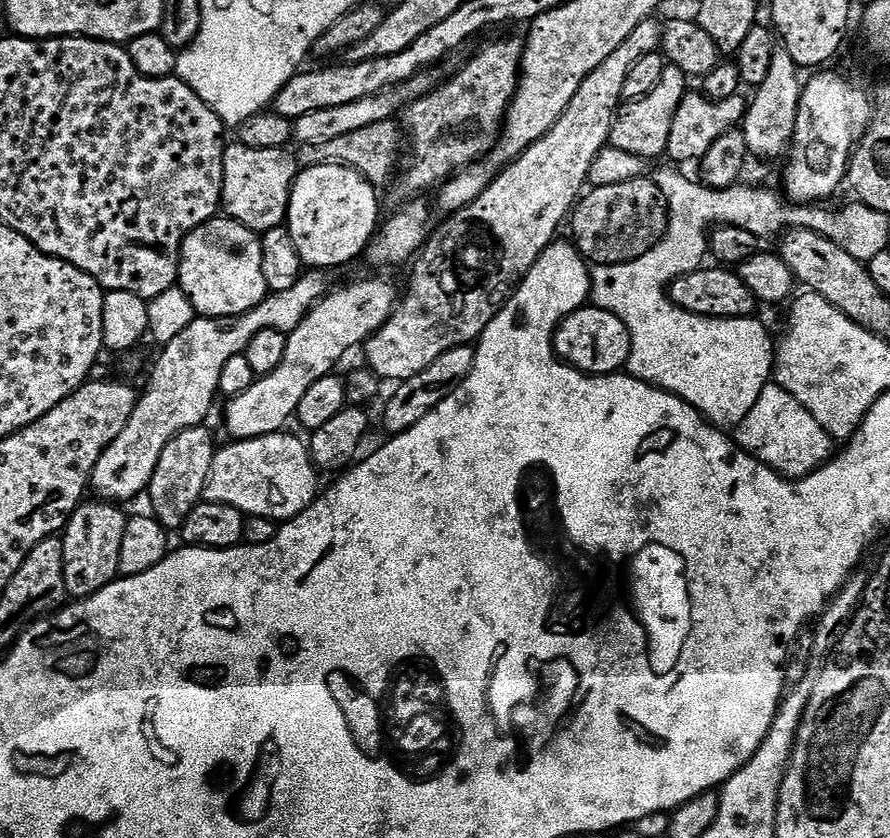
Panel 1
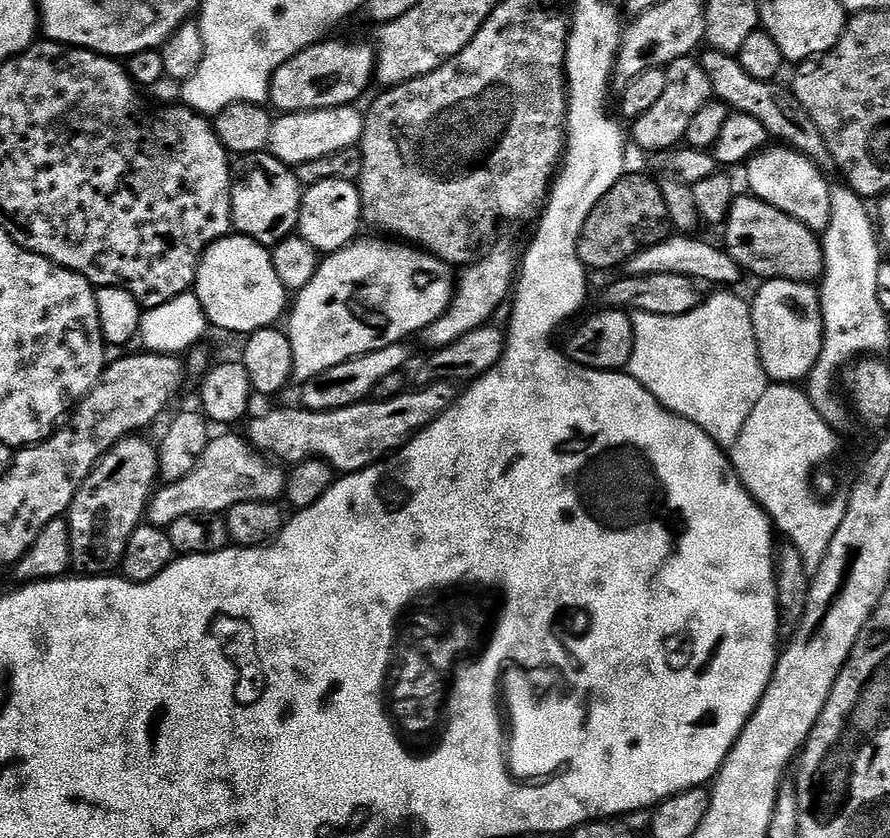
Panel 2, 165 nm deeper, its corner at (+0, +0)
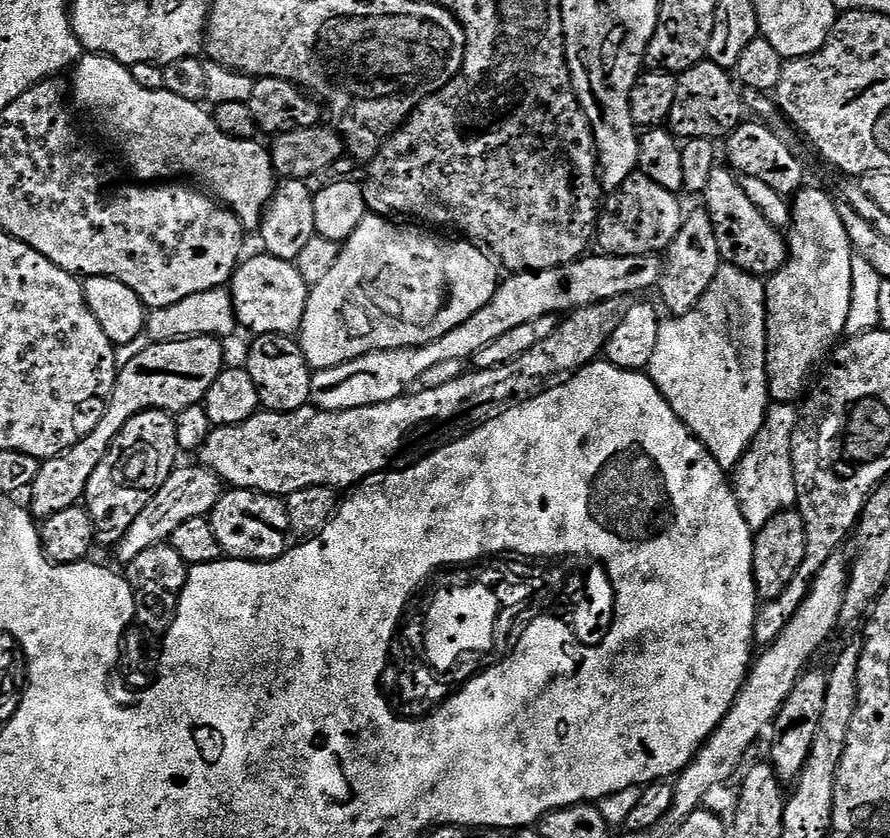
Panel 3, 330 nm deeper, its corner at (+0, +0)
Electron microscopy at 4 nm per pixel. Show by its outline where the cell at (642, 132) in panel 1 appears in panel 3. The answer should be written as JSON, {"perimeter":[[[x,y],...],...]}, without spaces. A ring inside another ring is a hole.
{"perimeter":[[[706,58],[702,63],[690,66],[685,72],[679,73],[674,106],[666,121],[667,130],[681,141],[723,141],[731,136],[732,131],[745,119],[746,100],[744,104],[739,91],[741,92],[741,89],[733,73],[729,69],[718,66],[714,61]]]}

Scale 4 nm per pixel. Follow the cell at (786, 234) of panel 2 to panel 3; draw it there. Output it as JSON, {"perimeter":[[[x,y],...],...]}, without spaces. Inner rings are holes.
{"perimeter":[[[723,167],[713,168],[702,193],[703,207],[712,222],[712,238],[720,251],[720,259],[725,265],[740,268],[757,278],[772,276],[788,260],[785,237],[781,229],[766,222],[758,206],[754,206],[754,202],[742,194],[739,179],[727,167]]]}

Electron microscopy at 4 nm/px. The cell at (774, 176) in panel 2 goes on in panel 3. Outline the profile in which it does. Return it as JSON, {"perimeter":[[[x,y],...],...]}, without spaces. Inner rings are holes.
{"perimeter":[[[805,186],[795,193],[790,204],[792,237],[789,235],[786,240],[788,260],[776,273],[767,277],[764,286],[764,309],[768,311],[768,394],[781,404],[792,404],[805,395],[816,363],[841,343],[848,327],[854,249],[836,206],[837,201],[831,200],[820,188]]]}

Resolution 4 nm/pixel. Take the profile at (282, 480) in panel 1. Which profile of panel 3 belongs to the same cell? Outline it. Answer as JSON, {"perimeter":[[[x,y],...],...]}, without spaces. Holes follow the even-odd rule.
{"perimeter":[[[177,466],[172,469],[170,478],[166,478],[163,486],[152,495],[152,500],[141,510],[138,518],[134,518],[132,525],[118,541],[121,561],[127,562],[138,558],[142,550],[155,544],[165,543],[171,537],[173,530],[177,526],[182,526],[182,522],[199,516],[207,517],[211,513],[212,507],[222,495],[222,481],[209,468],[195,467]]]}

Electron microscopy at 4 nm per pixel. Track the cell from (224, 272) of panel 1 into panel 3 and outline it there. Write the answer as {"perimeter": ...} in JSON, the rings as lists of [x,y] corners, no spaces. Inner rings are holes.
{"perimeter":[[[267,254],[252,256],[243,261],[230,277],[232,309],[236,312],[236,322],[241,329],[249,328],[256,336],[292,336],[299,333],[300,323],[306,310],[310,285],[298,274],[291,260],[279,260]]]}

